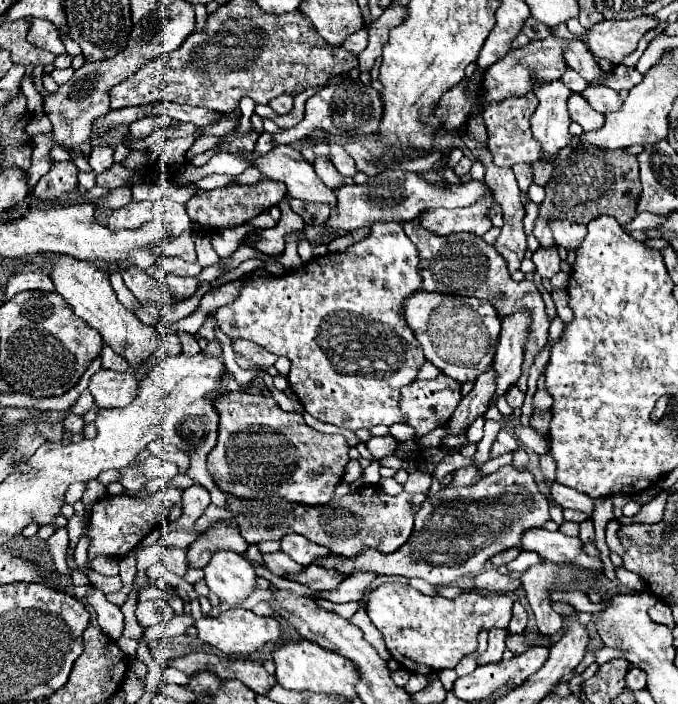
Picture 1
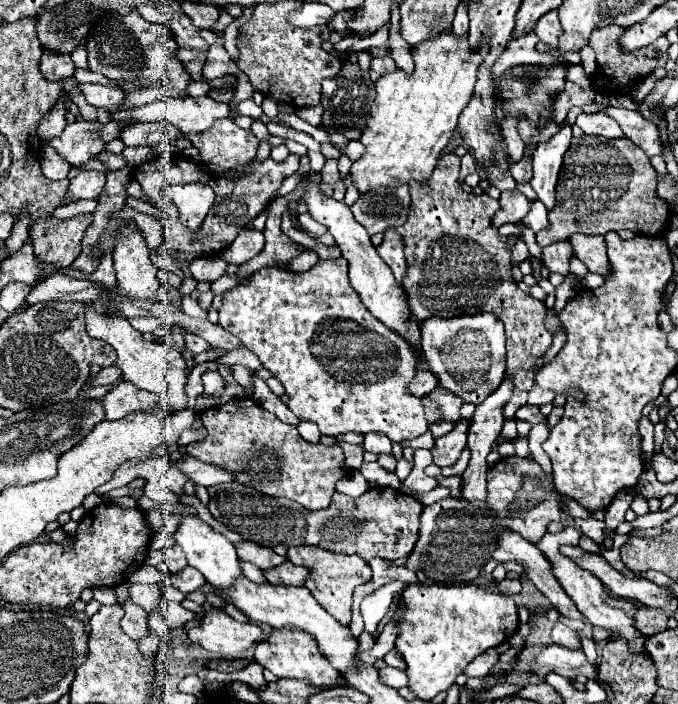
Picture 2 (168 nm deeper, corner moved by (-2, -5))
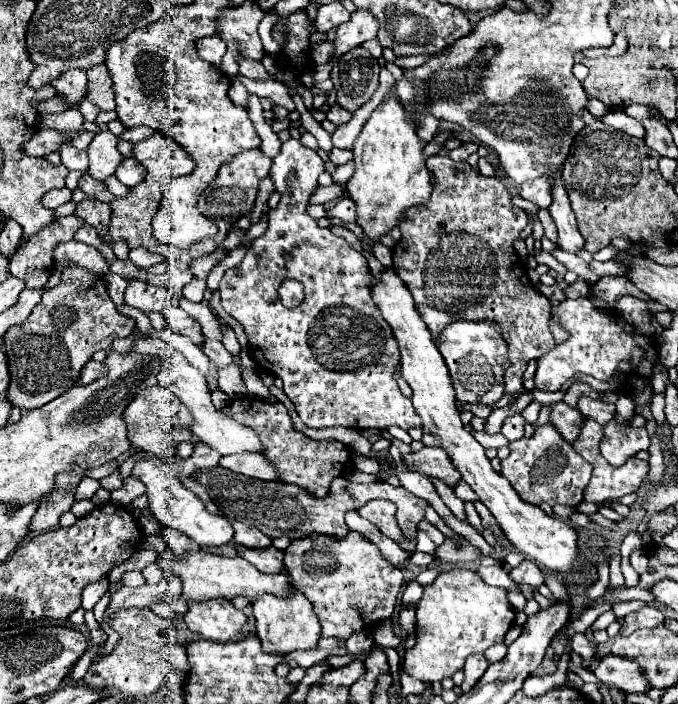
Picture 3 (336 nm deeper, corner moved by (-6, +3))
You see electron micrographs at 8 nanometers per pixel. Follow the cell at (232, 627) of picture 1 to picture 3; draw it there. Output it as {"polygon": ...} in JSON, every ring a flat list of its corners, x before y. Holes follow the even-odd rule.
{"polygon":[[212,598,204,602,190,600,184,620,192,632,214,642,232,642,246,626,246,614,236,610,226,598]]}

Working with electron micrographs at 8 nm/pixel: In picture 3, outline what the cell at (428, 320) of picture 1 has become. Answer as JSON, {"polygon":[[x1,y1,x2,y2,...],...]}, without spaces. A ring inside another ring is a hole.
{"polygon":[[454,320,438,338,438,350,450,370,458,402,492,404,504,396,504,372,508,368,508,348,502,330,494,320]]}

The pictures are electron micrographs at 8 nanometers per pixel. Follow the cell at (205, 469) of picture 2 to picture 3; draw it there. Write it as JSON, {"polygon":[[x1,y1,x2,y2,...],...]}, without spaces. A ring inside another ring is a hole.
{"polygon":[[232,454,232,456,222,456,220,464,226,470,238,472,238,474,246,474,252,478,264,478,264,480,276,480,276,472,272,468,272,464,268,460,264,460,264,456,260,454]]}

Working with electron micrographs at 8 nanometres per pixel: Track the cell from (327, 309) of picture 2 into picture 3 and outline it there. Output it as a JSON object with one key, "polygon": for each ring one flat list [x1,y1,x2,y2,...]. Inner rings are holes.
{"polygon":[[294,138,282,144,280,154,274,158,274,168,270,168,270,178,280,194,280,202,268,212,268,230,254,240,240,266,226,270,220,282,222,306,242,324,254,362,284,382,284,392,296,406,296,412,306,426,346,426,356,430,384,430,392,424,404,430,422,426,422,418,414,412,410,398,406,398,396,384,396,370,400,368,402,356,392,328,382,320,378,308,372,304,366,258,344,238,334,236,330,228,320,228,306,212,308,198,312,196,322,172,324,162,314,150,302,146],[284,252,290,252,292,258,284,258],[284,280,298,280,304,286,304,300,294,308,286,308,280,302,278,288],[358,320,362,320,362,324,358,324]]}

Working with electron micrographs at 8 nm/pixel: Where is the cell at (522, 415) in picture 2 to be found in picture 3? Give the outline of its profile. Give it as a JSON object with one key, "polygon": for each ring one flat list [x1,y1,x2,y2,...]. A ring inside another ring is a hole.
{"polygon":[[564,402,548,404,548,408,550,408,550,424,558,428,560,436,564,436,568,442,576,440,582,426,582,414]]}

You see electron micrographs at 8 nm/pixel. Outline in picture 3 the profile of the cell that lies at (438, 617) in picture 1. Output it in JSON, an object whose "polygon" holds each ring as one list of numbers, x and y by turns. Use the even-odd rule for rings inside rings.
{"polygon":[[474,570,440,572,432,584,424,586,424,594,416,606,416,644,406,650,402,670,412,678,418,678,418,680,430,682,430,684,440,682,444,678,450,678,458,670,462,670,464,660,470,654,484,652,492,644,502,642,506,632,512,628,514,618,516,618,516,612,514,612,512,604,508,602,508,592,504,588,486,584,480,578,480,574]]}

